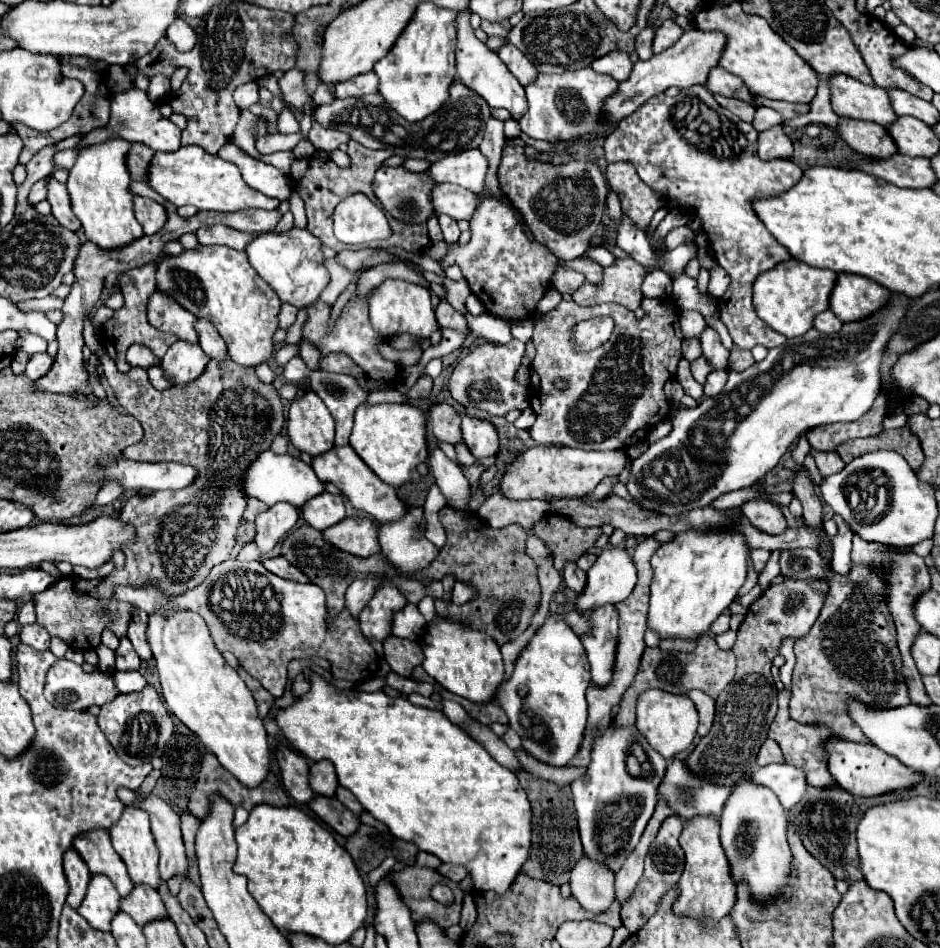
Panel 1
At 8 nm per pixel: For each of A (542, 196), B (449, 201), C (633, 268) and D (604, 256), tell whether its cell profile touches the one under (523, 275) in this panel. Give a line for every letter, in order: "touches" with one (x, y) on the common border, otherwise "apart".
A: touches (554, 254)
B: touches (476, 208)
C: touches (597, 281)
D: touches (592, 260)

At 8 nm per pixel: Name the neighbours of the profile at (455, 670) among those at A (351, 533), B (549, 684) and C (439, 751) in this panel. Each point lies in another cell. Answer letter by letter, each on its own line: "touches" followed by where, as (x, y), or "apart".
A: apart
B: touches (496, 690)
C: apart

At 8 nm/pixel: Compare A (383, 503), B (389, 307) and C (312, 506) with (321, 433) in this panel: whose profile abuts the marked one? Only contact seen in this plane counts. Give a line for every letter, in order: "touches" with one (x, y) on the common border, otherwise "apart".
A: touches (324, 452)
B: apart
C: apart

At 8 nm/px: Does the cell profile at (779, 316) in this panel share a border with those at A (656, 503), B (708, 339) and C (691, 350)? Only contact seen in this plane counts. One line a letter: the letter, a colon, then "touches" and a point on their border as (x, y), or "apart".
A: touches (800, 335)
B: apart
C: apart

